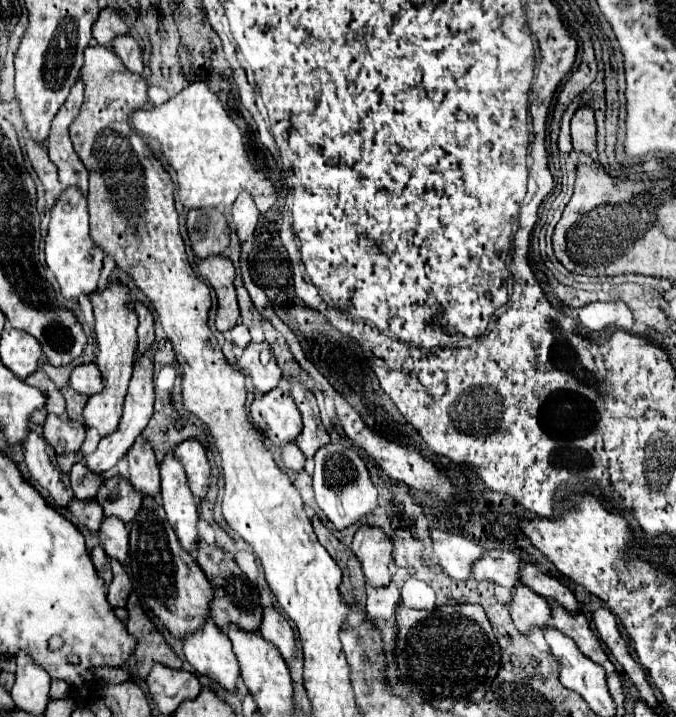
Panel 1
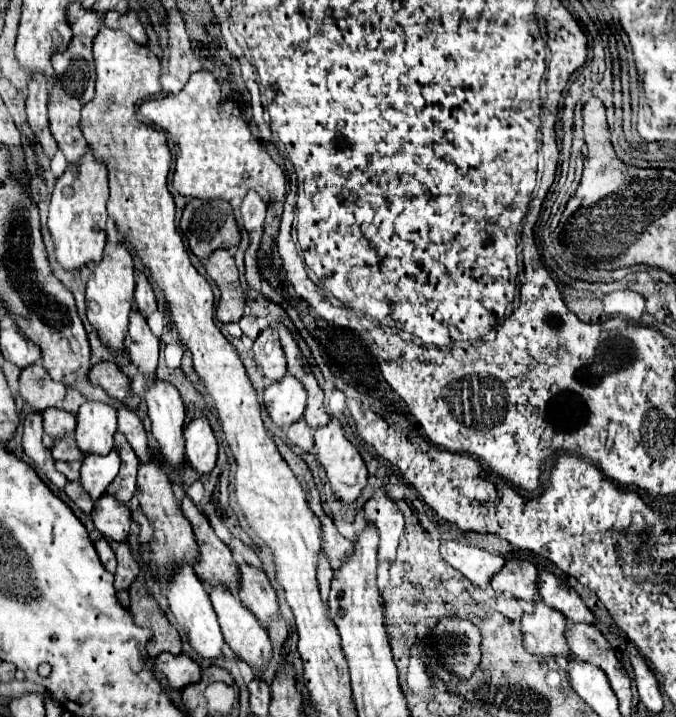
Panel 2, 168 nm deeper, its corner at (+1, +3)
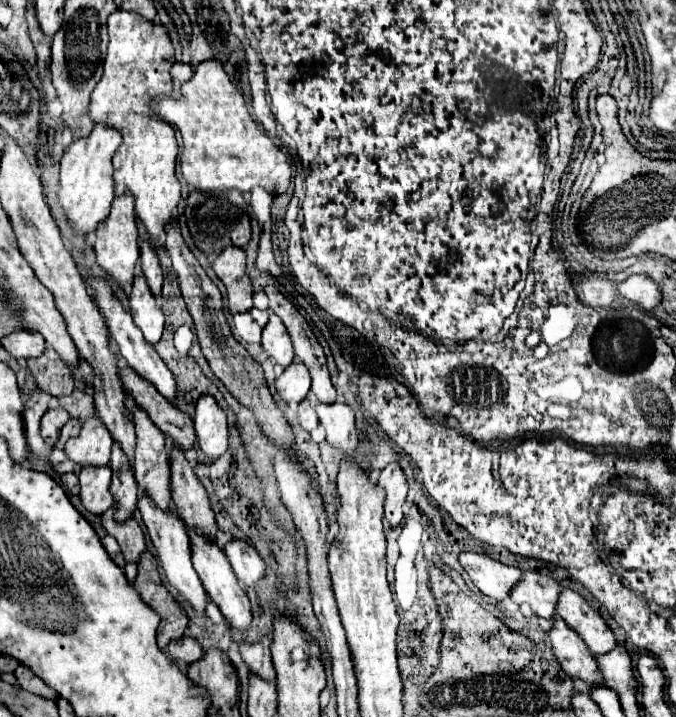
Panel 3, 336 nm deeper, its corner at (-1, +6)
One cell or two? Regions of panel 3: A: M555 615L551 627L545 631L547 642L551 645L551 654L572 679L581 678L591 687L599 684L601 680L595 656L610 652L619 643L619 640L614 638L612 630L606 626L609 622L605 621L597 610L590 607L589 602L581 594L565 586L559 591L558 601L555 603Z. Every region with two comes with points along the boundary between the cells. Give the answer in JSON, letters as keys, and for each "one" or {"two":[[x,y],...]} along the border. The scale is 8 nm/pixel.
{"A":{"two":[[556,616],[561,617],[595,655]]}}

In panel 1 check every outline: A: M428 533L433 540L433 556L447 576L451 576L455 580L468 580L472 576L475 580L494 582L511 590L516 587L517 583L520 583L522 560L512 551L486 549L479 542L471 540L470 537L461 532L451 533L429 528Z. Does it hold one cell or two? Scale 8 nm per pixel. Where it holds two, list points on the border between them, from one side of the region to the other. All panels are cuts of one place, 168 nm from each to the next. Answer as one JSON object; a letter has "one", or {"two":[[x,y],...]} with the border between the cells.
{"A":{"two":[[486,549],[471,565],[470,573],[472,575]]}}

